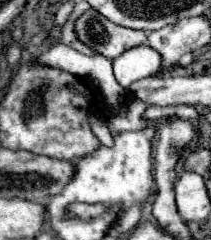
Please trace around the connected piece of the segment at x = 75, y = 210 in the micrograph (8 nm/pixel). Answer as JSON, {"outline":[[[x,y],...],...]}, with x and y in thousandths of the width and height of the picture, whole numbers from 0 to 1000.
{"outline":[[[351,846],[332,854],[332,896],[360,896],[360,904],[389,904],[389,913],[436,913],[436,904],[464,904],[474,888],[493,888],[512,863],[493,854],[408,854],[408,846]]]}

